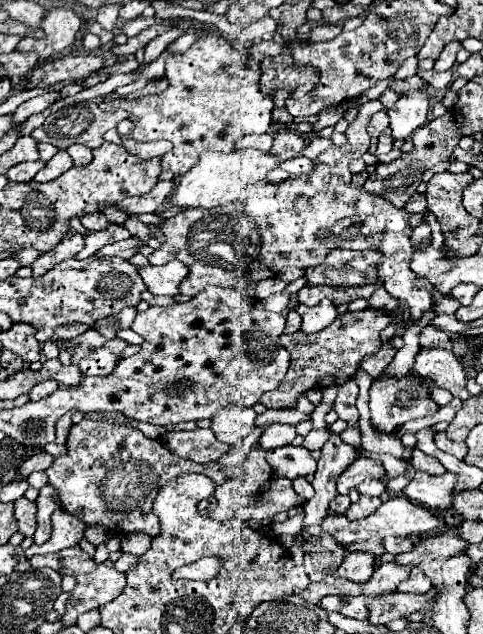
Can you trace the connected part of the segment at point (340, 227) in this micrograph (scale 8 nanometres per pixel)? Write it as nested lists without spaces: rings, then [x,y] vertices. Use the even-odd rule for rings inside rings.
[[[380,99],[362,103],[358,107],[358,117],[348,127],[346,145],[330,147],[318,155],[310,173],[290,175],[278,185],[260,181],[248,187],[248,197],[244,201],[214,209],[188,209],[168,219],[160,227],[164,241],[148,255],[148,261],[152,265],[162,265],[172,259],[182,261],[190,269],[190,275],[180,283],[180,295],[194,297],[208,285],[236,287],[238,283],[268,279],[268,271],[280,275],[286,267],[306,269],[320,265],[326,253],[336,247],[358,251],[380,249],[384,259],[378,267],[378,277],[384,281],[384,289],[392,297],[406,301],[412,323],[418,323],[428,311],[430,293],[412,285],[414,273],[408,267],[408,257],[404,257],[404,253],[412,253],[412,229],[408,225],[410,213],[368,193],[366,189],[350,187],[352,172],[348,165],[352,159],[360,159],[368,151],[370,135],[366,127],[370,117],[376,111],[382,111],[382,107]]]

